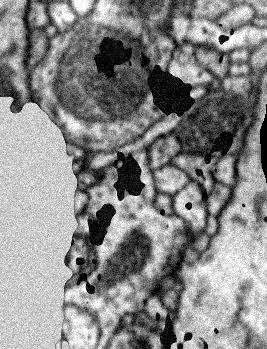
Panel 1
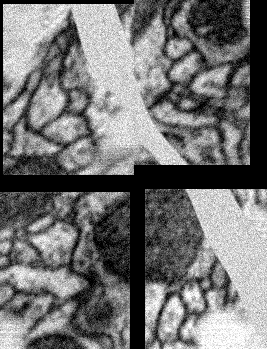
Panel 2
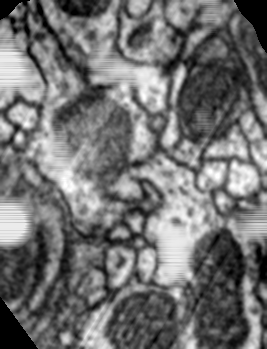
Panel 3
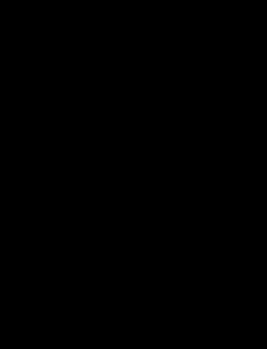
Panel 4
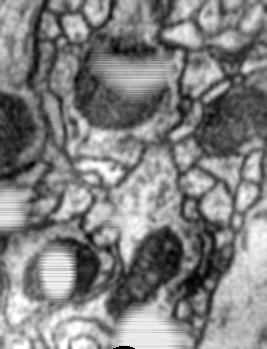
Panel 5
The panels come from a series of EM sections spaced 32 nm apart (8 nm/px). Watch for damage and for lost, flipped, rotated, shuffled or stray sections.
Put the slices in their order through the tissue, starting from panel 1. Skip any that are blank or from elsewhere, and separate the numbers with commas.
1, 2, 5, 3

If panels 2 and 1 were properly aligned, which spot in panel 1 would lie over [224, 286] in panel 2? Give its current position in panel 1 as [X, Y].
[27, 30]

